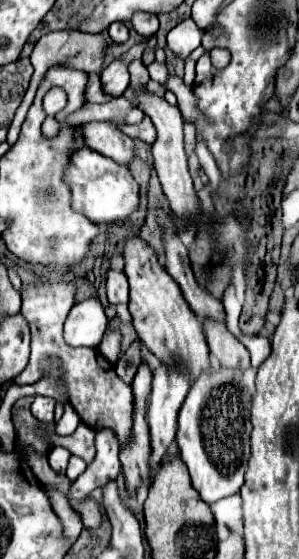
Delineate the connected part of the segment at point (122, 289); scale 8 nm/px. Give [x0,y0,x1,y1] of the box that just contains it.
[106,270,128,304]

